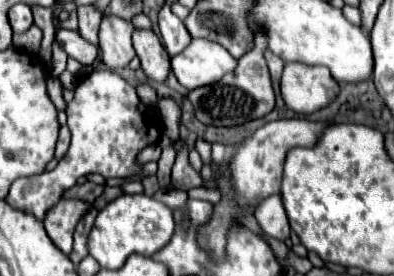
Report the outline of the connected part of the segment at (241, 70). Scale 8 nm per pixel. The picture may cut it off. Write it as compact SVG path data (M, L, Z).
M255 32L253 50L249 50L243 58L239 58L239 64L235 72L227 74L221 82L197 88L189 92L189 100L195 108L195 116L209 126L237 126L245 124L257 118L263 118L275 108L275 92L269 78L269 68L263 58L263 52L267 48L267 36L263 32Z

